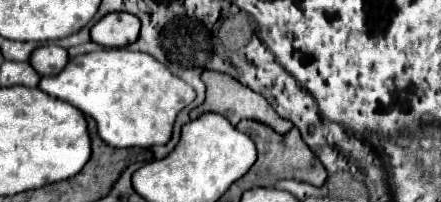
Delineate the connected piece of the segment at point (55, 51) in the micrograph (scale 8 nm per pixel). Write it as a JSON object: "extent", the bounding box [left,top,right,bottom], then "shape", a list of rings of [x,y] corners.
{"extent":[31,44,69,76],"shape":[[[55,44],[39,46],[39,48],[31,54],[31,66],[33,66],[41,76],[53,76],[53,74],[61,72],[61,68],[65,68],[67,62],[69,62],[67,50],[61,48],[61,46],[55,46]]]}

